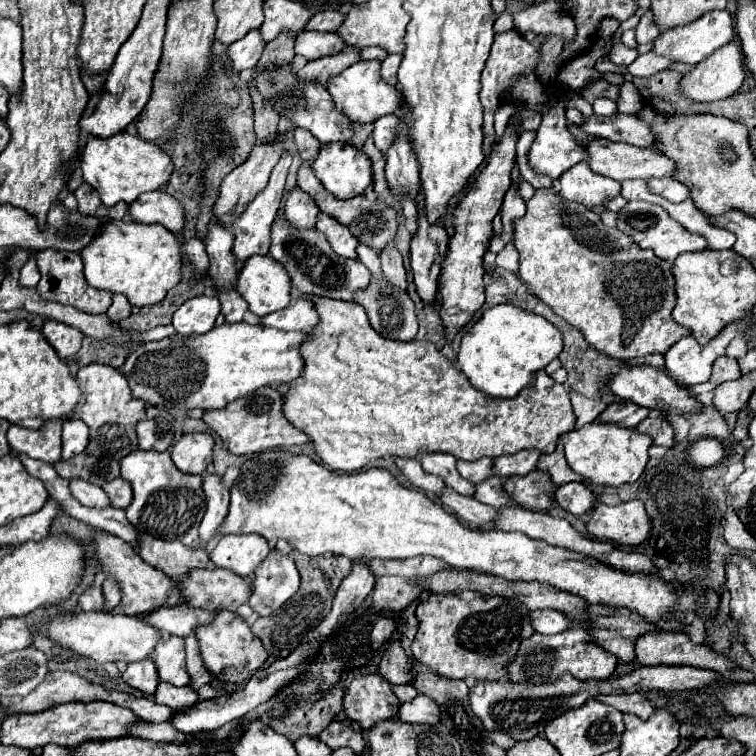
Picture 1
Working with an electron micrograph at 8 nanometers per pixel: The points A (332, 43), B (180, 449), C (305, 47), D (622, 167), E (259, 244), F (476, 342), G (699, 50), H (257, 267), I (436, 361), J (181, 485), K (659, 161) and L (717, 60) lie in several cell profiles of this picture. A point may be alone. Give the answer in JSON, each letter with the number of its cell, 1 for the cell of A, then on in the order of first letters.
{"A":1,"B":2,"C":1,"D":3,"E":4,"F":5,"G":6,"H":7,"I":8,"J":9,"K":3,"L":10}

